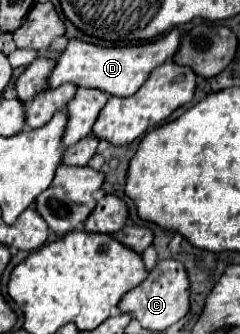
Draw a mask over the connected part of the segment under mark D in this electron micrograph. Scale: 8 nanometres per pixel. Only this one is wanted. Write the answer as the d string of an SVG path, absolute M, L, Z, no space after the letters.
M178 30L168 32L158 40L136 44L136 46L124 46L124 48L104 48L82 40L70 40L62 56L56 60L56 68L48 76L48 88L58 88L62 84L72 82L74 86L82 86L82 88L98 88L108 96L128 98L146 82L146 78L156 66L172 60L178 46L180 46Z

